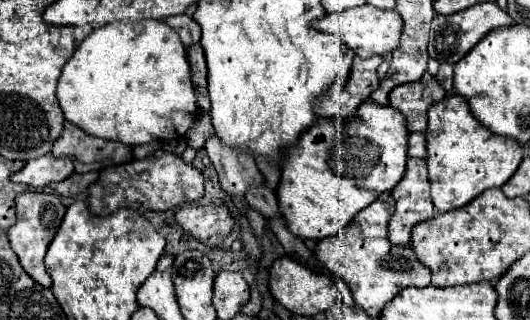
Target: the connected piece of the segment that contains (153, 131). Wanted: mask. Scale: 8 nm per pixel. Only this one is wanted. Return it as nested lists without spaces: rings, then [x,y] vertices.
[[[158,19],[114,21],[94,29],[64,65],[56,95],[66,121],[82,127],[86,133],[120,141],[130,147],[144,145],[154,139],[170,141],[174,139],[174,131],[176,135],[186,135],[198,113],[186,49],[176,31]]]

